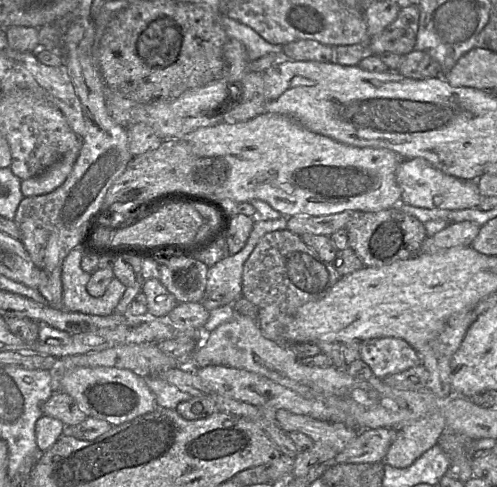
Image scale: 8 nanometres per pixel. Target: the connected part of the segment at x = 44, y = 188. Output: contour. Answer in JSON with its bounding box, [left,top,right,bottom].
[20,148,79,197]

